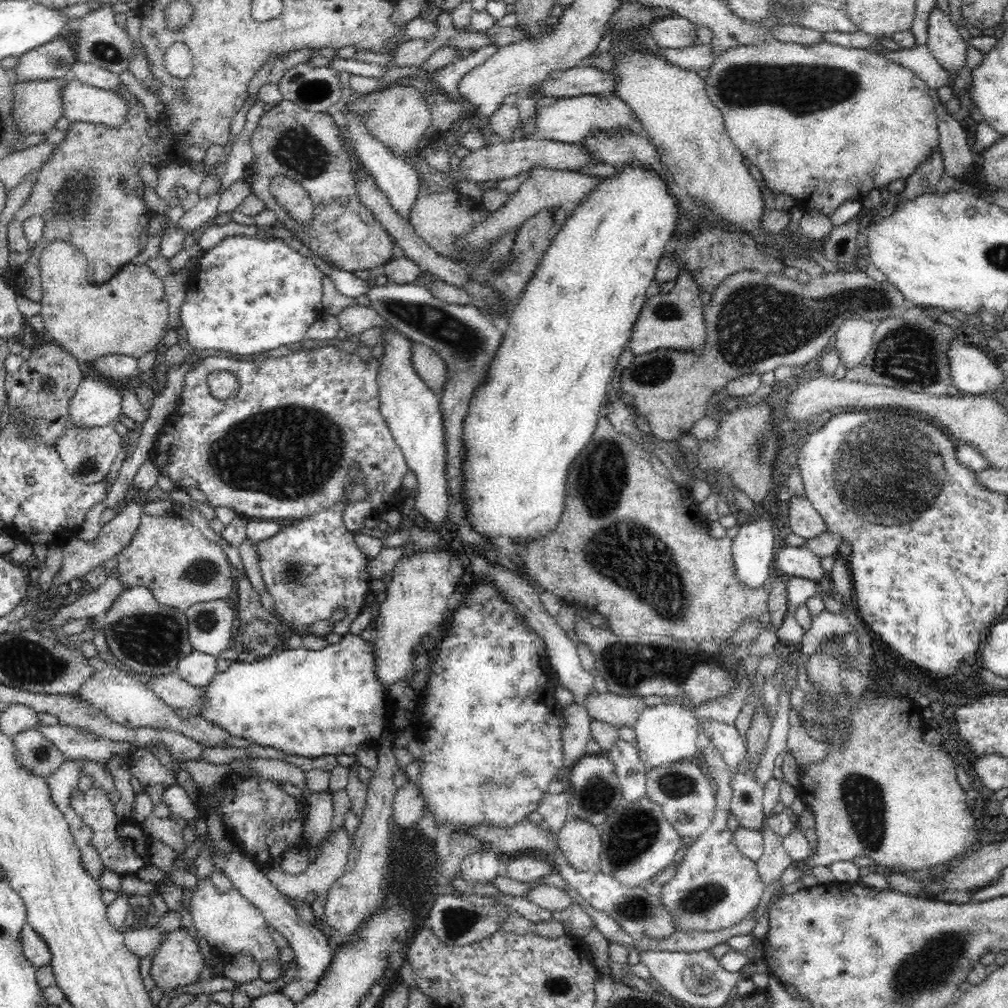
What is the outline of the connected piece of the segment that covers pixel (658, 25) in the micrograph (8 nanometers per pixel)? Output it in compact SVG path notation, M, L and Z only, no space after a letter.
M675 15L658 19L647 33L652 35L656 45L665 49L683 49L698 41L696 25Z

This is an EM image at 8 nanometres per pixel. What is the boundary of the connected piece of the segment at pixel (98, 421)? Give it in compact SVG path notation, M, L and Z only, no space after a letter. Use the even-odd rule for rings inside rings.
M86 375L69 407L67 427L89 429L114 424L121 414L120 392L108 381Z

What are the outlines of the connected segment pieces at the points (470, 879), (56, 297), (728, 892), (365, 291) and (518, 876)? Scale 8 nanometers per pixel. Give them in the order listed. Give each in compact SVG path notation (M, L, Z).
M487 850L465 856L460 863L458 878L468 885L488 885L498 876L498 861L501 857L497 853Z
M52 241L44 247L39 258L41 271L40 315L45 326L44 336L62 347L82 365L98 356L120 354L140 359L146 353L154 351L160 337L170 324L164 282L147 264L126 264L119 270L111 284L90 285L87 276L87 260L85 256L70 243Z
M710 735L701 739L701 749L698 756L699 761L706 763L709 768L708 778L715 790L715 812L712 823L708 830L704 831L698 838L694 839L688 847L688 852L681 861L681 866L676 875L667 884L664 884L660 892L660 905L668 911L672 919L674 932L718 932L736 926L753 908L763 895L763 883L758 878L756 863L750 858L744 857L738 850L732 839L732 832L728 829L727 819L731 808L731 776L730 769L722 759L720 750L711 742Z
M292 236L285 240L290 247L312 259L316 267L334 282L340 294L354 300L366 299L370 301L369 307L384 319L388 328L402 333L411 342L415 341L432 348L444 359L447 366L447 381L440 394L439 406L445 428L446 458L448 458L447 485L452 498L458 498L458 502L462 503L462 482L464 482L462 479L462 460L464 460L462 452L466 452L462 445L462 439L460 439L462 418L466 417L470 396L474 394L474 388L478 388L482 384L486 368L488 368L490 360L494 358L494 352L498 349L503 336L494 328L490 318L484 317L484 314L475 306L448 304L434 297L430 291L422 288L417 282L411 284L389 282L380 287L368 285L368 282L357 278L353 273L330 267Z
M518 855L510 857L505 876L513 882L528 883L552 874L553 869L552 863L540 855Z

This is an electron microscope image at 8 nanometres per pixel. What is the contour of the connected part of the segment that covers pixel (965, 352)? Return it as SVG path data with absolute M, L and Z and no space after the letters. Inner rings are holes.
M952 340L946 351L946 359L948 359L948 369L950 369L950 381L952 393L960 396L971 396L976 394L985 394L1000 388L1002 384L1003 372L990 358L986 357L983 351L973 346L973 342L964 341L957 342Z

